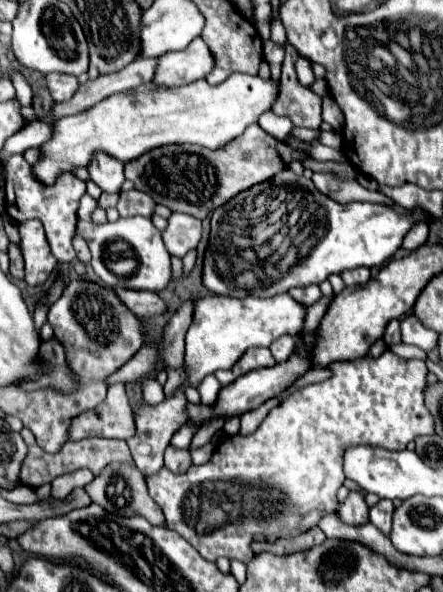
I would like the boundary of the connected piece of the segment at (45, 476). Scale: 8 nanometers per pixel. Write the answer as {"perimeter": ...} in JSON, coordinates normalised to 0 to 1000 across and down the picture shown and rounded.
{"perimeter":[[[47,725],[47,738],[52,745],[61,748],[65,755],[65,765],[47,785],[47,799],[43,799],[43,813],[61,823],[93,823],[102,816],[115,816],[124,806],[133,802],[147,802],[147,799],[160,799],[160,796],[174,796],[174,792],[201,792],[214,806],[246,785],[246,782],[291,782],[291,785],[305,785],[300,782],[300,769],[287,755],[287,745],[278,742],[183,742],[183,745],[151,745],[129,765],[106,765],[97,762],[84,745],[79,745],[79,735],[65,728],[65,725]]]}

